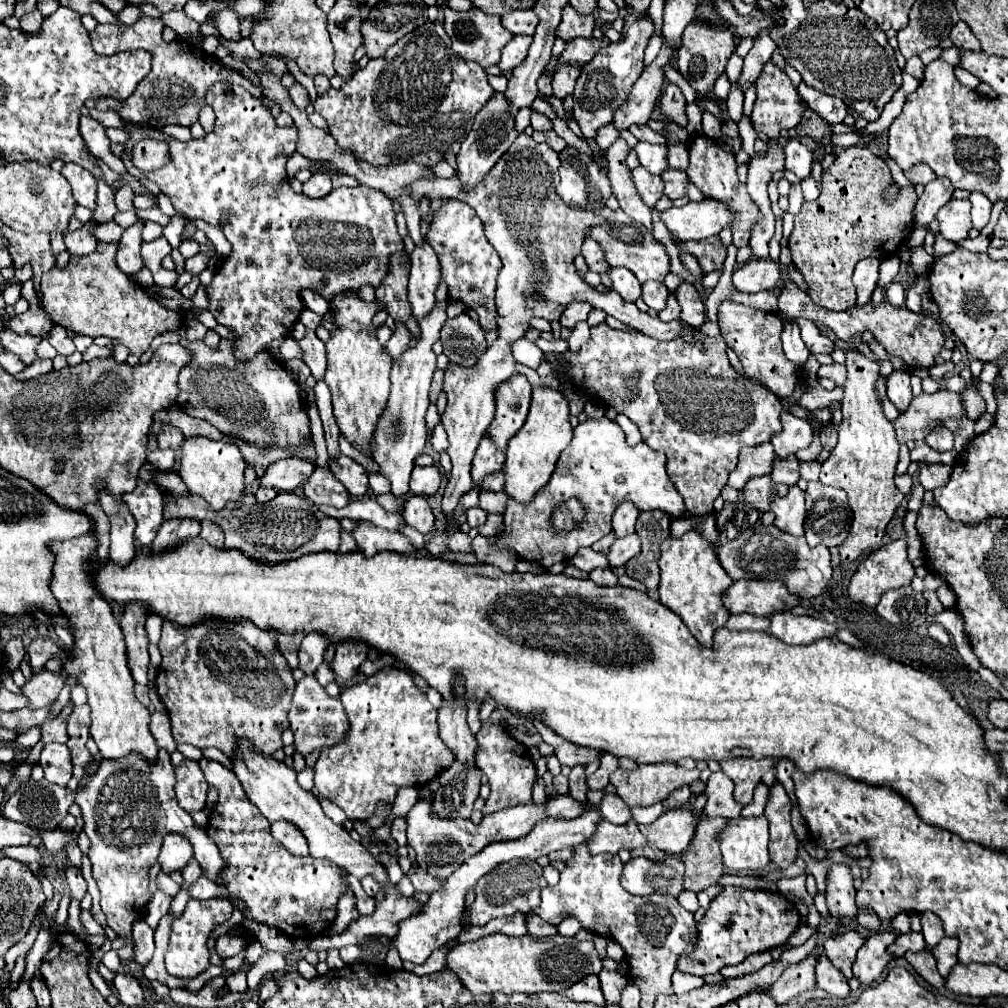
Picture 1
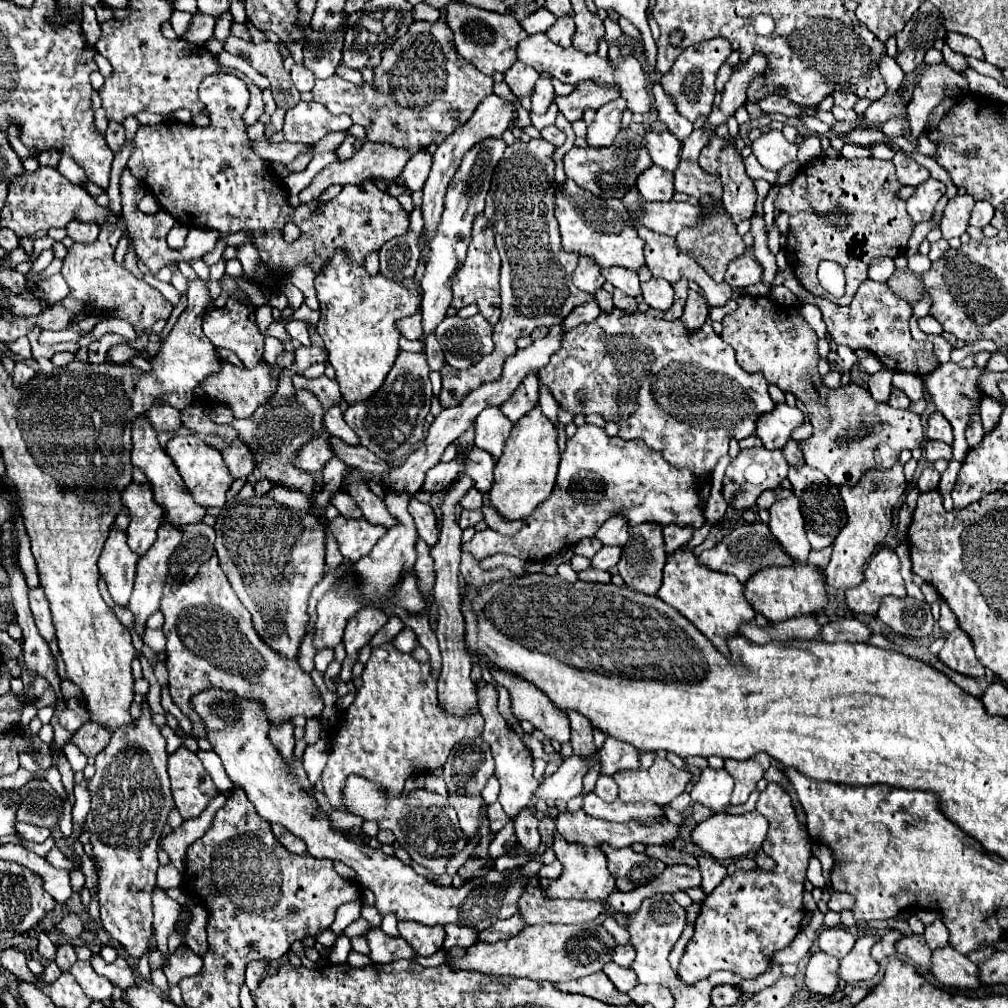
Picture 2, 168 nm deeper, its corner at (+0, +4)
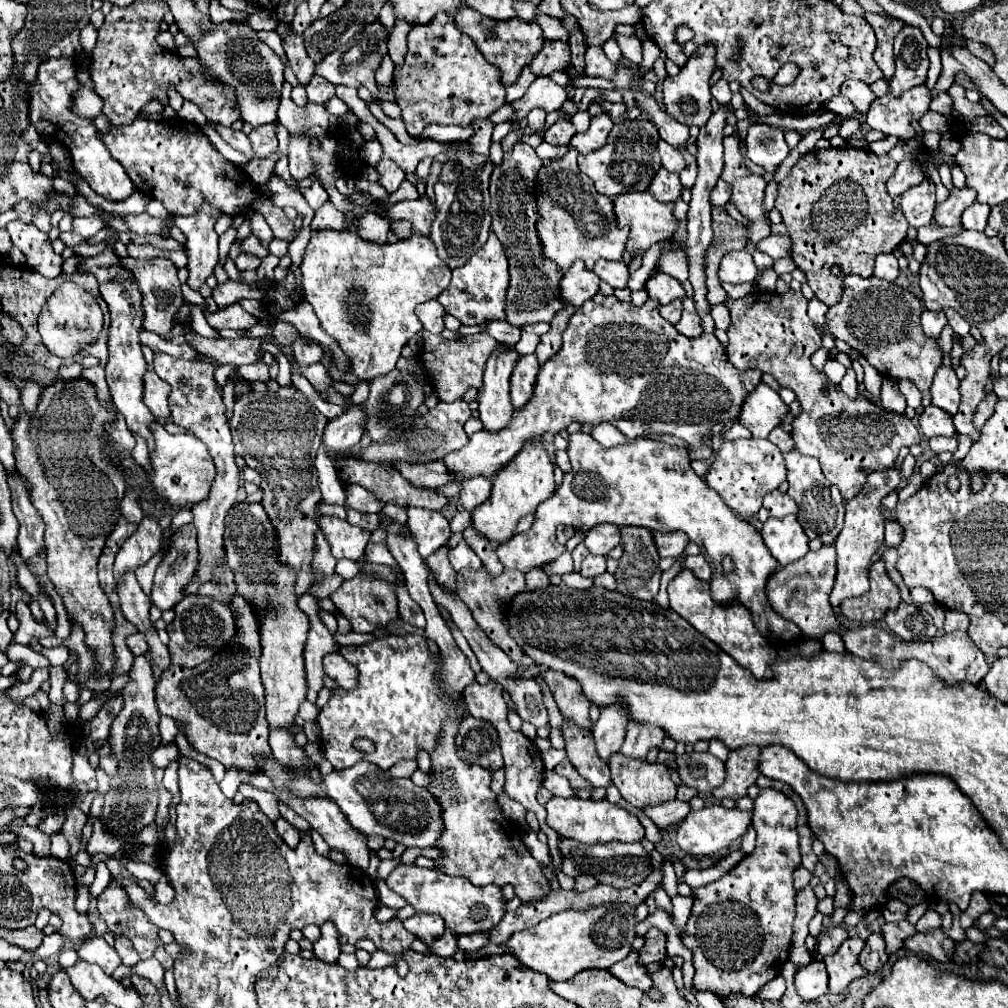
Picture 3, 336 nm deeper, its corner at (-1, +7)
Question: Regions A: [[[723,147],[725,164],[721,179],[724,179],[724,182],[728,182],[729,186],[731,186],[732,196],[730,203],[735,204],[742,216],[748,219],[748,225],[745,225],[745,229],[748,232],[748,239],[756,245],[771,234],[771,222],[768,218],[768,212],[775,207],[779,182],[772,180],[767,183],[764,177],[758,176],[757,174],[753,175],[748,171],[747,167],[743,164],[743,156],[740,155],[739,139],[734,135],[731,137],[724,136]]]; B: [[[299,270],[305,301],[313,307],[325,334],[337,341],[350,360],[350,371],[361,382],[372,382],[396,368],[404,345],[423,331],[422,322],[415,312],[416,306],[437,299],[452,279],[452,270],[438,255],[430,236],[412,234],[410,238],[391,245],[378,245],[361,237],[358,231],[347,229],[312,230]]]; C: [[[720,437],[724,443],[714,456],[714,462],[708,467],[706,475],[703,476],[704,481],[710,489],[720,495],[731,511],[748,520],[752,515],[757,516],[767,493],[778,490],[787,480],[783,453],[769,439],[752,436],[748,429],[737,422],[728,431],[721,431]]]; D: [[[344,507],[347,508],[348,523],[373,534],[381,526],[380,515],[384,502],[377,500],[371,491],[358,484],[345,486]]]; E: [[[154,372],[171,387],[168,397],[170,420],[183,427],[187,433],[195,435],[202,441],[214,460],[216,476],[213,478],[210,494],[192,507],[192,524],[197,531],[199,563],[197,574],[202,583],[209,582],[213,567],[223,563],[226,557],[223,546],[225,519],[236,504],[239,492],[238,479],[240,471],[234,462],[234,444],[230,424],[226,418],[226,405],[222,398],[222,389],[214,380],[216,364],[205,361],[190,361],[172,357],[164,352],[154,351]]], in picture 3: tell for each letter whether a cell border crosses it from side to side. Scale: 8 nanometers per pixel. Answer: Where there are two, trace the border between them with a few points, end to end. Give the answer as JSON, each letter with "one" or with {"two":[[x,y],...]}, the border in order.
{"A":{"two":[[767,183],[763,189],[763,208],[766,211],[765,215],[767,217]]},"B":"one","C":{"two":[[751,436],[737,438],[724,441]]},"D":{"two":[[347,508],[350,507],[360,512],[377,513],[379,515]]},"E":"one"}

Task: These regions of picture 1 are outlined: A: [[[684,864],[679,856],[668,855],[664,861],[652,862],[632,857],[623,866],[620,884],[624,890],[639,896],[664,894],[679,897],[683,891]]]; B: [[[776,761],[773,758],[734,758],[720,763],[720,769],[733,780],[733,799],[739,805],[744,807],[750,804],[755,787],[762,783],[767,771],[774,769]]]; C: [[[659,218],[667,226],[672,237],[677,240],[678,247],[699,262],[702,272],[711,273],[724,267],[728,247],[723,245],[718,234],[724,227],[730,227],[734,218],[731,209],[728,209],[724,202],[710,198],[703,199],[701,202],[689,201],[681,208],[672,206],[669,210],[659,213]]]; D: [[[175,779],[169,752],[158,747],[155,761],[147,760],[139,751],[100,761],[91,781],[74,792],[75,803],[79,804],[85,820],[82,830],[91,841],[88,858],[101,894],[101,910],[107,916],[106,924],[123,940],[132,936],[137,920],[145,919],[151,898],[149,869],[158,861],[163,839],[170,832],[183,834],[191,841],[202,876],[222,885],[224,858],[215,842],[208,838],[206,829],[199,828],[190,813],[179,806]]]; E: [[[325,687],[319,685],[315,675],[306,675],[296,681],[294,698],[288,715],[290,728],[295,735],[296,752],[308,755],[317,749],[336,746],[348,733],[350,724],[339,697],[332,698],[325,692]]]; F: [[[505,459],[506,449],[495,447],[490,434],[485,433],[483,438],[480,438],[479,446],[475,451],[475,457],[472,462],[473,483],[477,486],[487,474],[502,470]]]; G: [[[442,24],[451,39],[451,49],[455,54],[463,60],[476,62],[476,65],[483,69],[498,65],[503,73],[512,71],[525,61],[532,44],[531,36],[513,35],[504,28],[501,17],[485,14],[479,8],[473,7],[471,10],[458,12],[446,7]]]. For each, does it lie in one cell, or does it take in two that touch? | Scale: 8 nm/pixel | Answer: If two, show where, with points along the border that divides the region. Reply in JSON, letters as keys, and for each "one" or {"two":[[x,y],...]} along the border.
{"A":"one","B":"one","C":{"two":[[717,235],[712,234],[698,240],[677,242]]},"D":"one","E":"one","F":"one","G":{"two":[[513,35],[501,49],[498,65]]}}

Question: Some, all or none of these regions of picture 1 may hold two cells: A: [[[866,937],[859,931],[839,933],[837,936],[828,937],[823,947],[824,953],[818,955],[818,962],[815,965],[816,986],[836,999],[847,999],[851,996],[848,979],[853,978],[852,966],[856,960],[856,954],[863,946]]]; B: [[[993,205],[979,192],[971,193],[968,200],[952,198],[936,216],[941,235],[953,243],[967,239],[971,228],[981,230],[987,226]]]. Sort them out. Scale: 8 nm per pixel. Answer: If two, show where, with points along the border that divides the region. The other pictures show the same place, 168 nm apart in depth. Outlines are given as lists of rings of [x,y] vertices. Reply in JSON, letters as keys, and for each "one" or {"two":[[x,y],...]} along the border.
{"A":{"two":[[824,953],[835,966],[848,978]]},"B":{"two":[[969,199],[971,213],[972,227]]}}

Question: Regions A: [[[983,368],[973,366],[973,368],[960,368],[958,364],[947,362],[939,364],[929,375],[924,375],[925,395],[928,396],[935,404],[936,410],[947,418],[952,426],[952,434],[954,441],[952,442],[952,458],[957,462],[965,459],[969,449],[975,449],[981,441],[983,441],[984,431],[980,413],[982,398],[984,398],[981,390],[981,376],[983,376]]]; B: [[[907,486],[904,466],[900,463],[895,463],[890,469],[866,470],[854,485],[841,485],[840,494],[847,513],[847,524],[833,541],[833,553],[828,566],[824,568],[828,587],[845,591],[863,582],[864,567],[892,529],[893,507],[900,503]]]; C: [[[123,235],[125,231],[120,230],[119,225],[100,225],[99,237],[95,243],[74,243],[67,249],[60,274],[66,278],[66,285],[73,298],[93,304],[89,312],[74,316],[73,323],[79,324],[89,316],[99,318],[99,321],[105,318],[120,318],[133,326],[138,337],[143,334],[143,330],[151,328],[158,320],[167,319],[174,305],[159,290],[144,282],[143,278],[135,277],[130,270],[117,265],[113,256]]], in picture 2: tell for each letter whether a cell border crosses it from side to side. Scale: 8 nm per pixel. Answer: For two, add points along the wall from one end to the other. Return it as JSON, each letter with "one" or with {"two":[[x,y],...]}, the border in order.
{"A":{"two":[[976,412],[970,415],[964,431],[966,444],[970,448]]},"B":"one","C":"one"}

